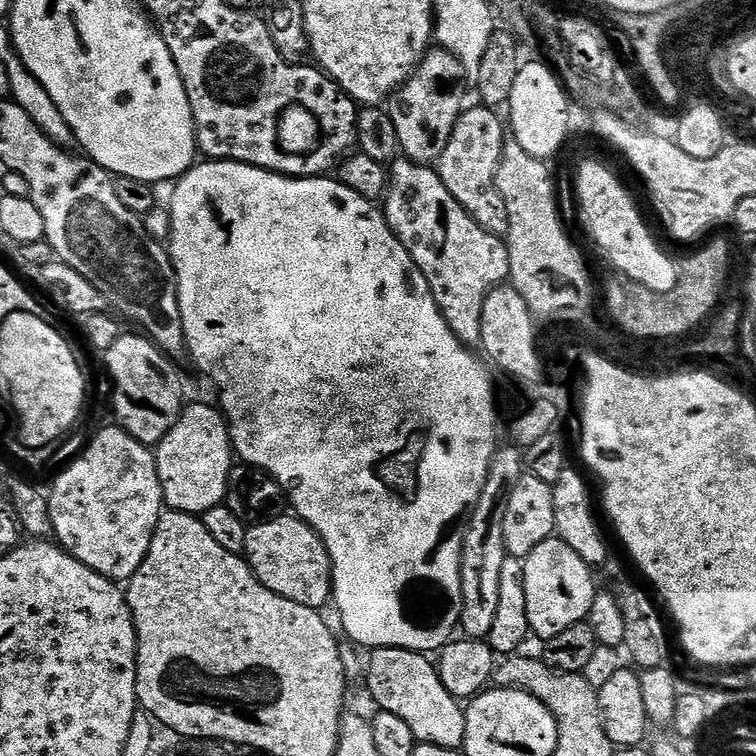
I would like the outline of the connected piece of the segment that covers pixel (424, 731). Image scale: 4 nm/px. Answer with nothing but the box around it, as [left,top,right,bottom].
[366,648,465,749]

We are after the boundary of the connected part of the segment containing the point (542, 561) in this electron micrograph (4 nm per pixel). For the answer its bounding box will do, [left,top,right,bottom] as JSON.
[524,538,598,642]

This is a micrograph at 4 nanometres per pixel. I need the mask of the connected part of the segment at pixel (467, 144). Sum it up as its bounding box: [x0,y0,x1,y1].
[434,107,510,238]

